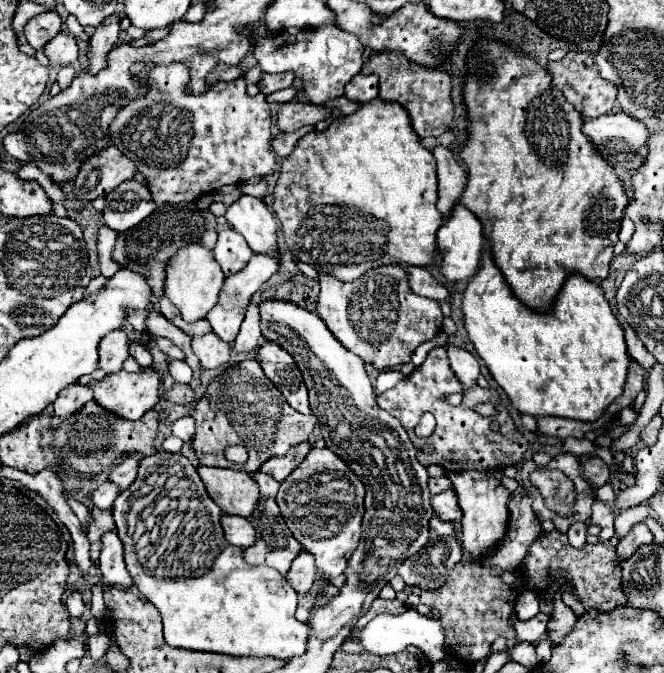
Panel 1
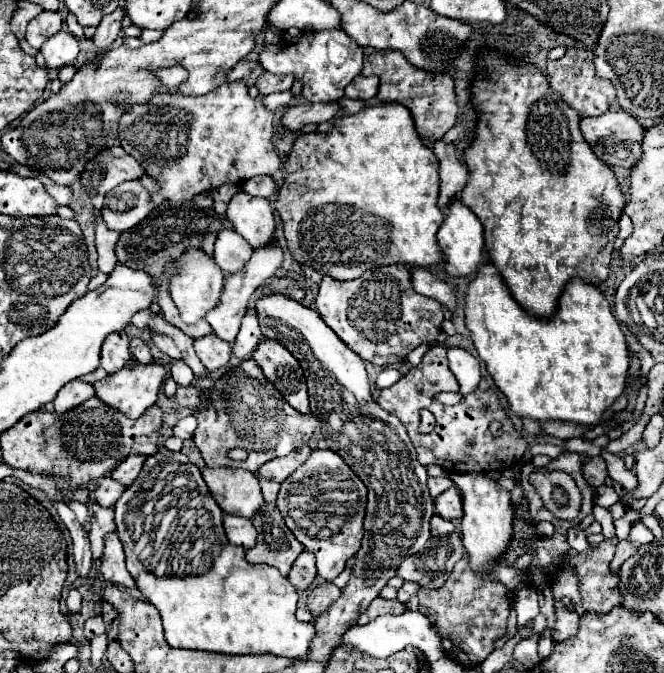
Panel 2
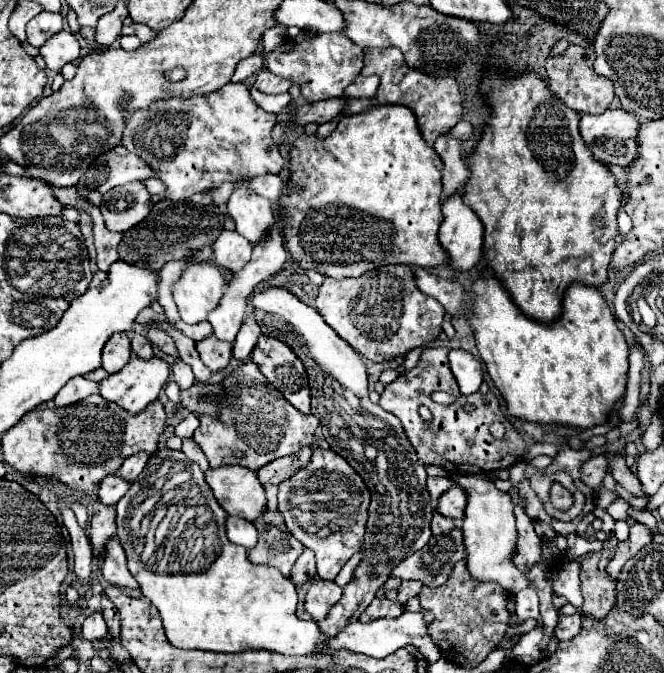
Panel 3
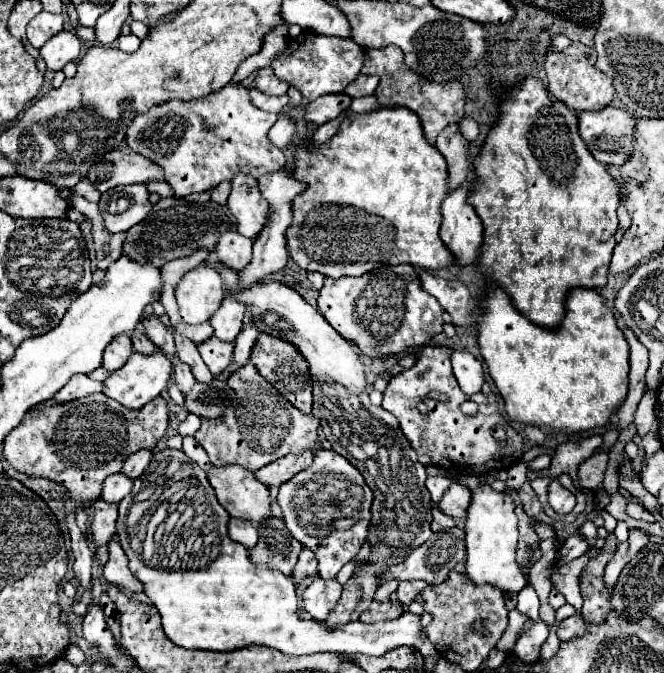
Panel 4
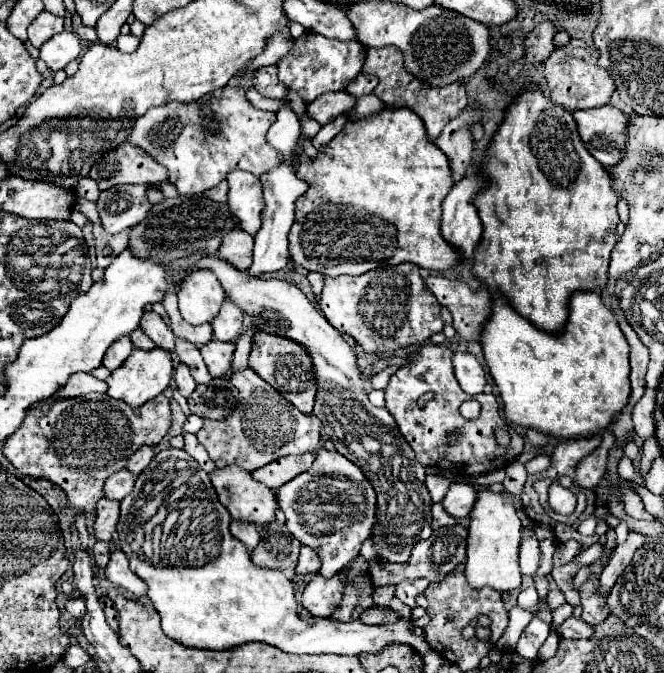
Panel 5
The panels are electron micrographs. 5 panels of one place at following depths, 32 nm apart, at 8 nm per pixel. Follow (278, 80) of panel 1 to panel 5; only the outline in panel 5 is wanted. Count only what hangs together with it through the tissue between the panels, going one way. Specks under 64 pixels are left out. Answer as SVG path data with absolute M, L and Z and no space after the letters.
M266 66L266 68L258 68L254 72L254 88L262 94L262 96L268 96L272 100L282 100L286 96L286 88L278 82L278 76L276 76L276 68L274 66Z

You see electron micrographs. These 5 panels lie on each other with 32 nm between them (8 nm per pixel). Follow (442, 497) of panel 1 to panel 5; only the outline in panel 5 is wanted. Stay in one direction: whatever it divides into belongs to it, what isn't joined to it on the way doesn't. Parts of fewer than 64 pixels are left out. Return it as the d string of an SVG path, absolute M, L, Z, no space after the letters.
M456 482L446 492L446 498L444 498L442 506L454 518L466 518L466 516L470 516L472 508L474 508L474 502L476 502L476 488L470 486L470 484L458 484Z

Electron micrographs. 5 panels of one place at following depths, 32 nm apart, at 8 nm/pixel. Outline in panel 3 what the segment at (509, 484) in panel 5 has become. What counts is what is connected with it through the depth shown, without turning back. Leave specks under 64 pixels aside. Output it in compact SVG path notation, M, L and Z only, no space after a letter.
M516 462L512 468L510 468L510 482L512 482L512 486L518 486L522 480L524 480L524 470L526 470L526 462Z

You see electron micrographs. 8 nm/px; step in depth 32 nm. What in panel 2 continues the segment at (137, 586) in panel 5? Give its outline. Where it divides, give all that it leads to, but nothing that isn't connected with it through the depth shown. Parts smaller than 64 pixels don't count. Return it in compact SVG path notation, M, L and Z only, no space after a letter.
M116 534L106 536L106 548L104 548L104 554L100 560L102 560L100 572L106 582L110 582L114 586L122 586L122 588L136 588L136 582L132 580L130 572L126 570L124 550L122 550L122 544Z

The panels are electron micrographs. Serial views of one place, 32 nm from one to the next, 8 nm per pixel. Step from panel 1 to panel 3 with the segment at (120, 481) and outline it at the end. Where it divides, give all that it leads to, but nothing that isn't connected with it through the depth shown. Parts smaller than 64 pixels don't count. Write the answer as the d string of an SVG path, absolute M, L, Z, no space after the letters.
M138 452L138 454L128 456L116 474L118 474L120 478L124 478L124 480L134 482L134 480L140 476L140 472L144 470L144 466L146 466L148 458L150 458L150 454L148 454L148 452Z

